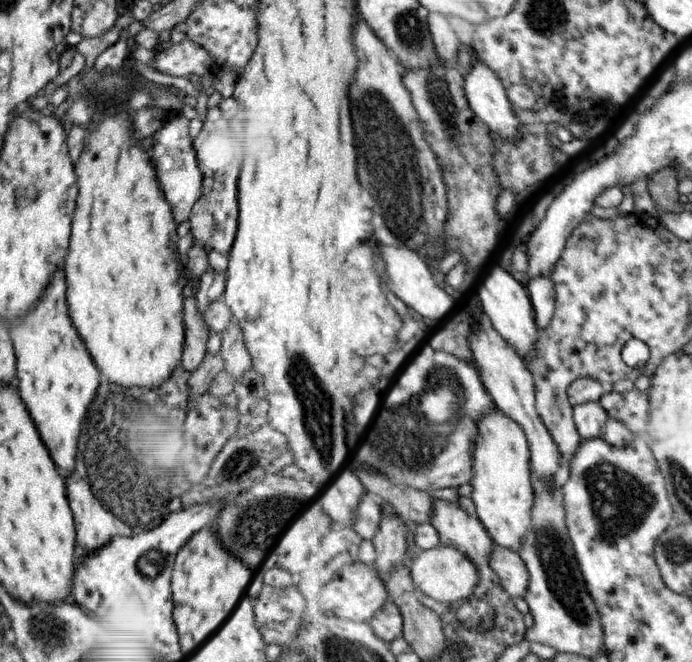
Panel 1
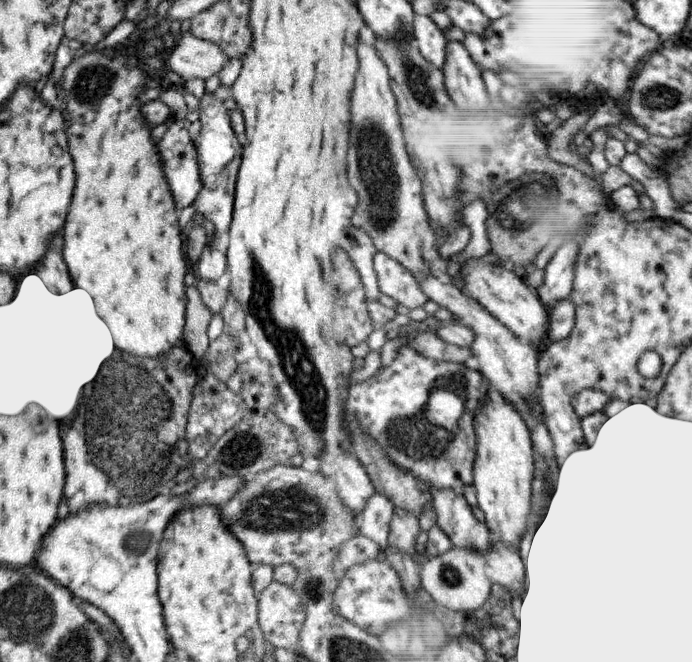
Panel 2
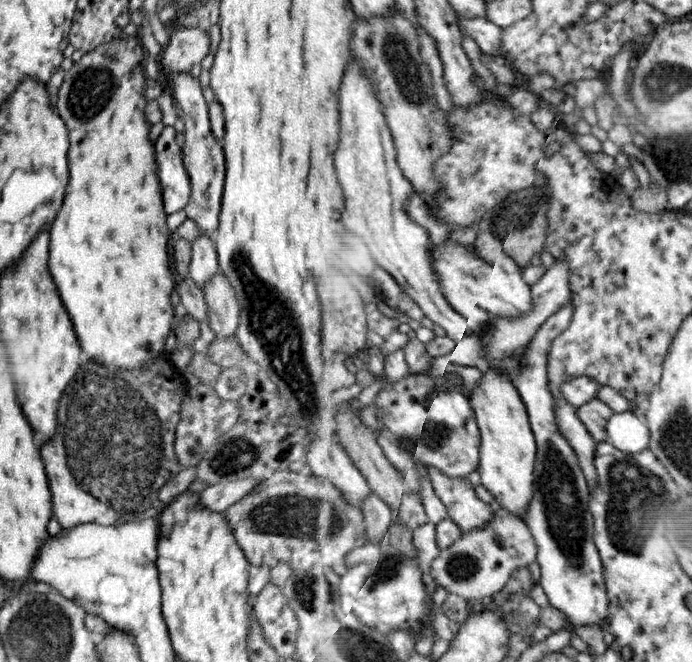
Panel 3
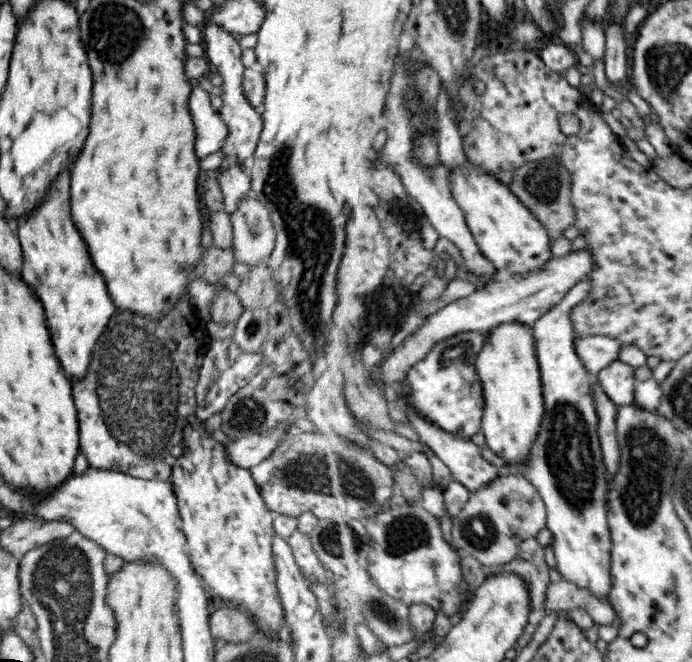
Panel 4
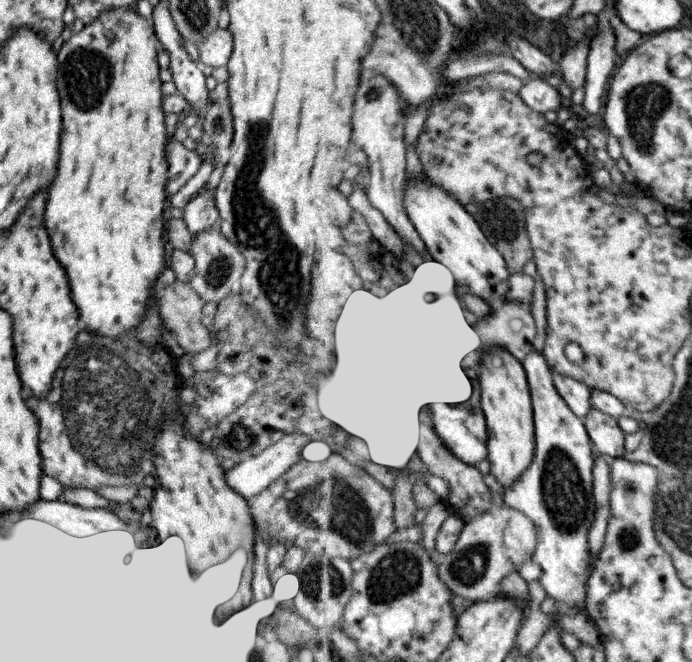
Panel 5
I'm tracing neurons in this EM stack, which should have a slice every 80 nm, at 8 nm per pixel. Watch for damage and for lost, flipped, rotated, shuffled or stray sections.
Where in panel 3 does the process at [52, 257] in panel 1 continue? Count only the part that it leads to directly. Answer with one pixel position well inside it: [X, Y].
[26, 135]

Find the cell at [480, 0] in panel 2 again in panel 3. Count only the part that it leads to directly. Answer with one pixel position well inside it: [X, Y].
[509, 10]

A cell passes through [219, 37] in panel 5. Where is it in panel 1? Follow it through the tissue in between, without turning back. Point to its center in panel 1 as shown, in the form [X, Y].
[188, 58]

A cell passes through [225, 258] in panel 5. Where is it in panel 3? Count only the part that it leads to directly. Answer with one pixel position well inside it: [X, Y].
[223, 307]

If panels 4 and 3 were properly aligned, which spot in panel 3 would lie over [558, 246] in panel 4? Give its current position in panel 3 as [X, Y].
[524, 279]

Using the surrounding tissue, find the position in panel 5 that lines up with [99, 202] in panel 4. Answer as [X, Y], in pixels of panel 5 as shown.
[71, 242]

